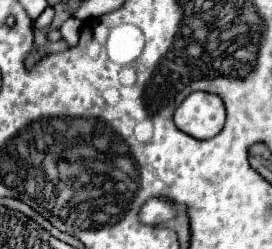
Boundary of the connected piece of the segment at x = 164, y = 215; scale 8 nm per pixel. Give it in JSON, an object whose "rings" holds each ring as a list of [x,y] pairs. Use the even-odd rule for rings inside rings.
{"rings":[[[148,199],[138,211],[138,219],[144,225],[160,225],[172,217],[174,217],[174,205],[162,199]]]}

